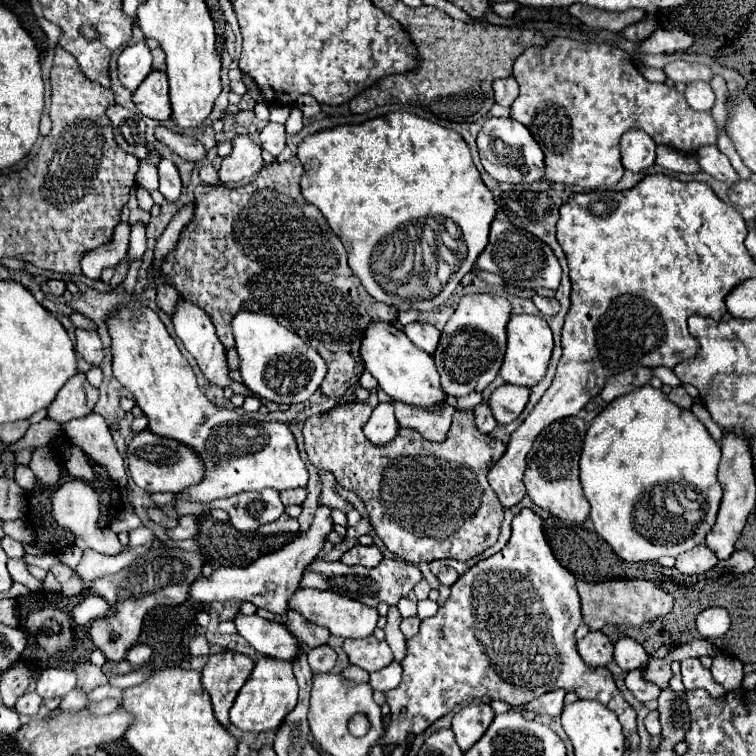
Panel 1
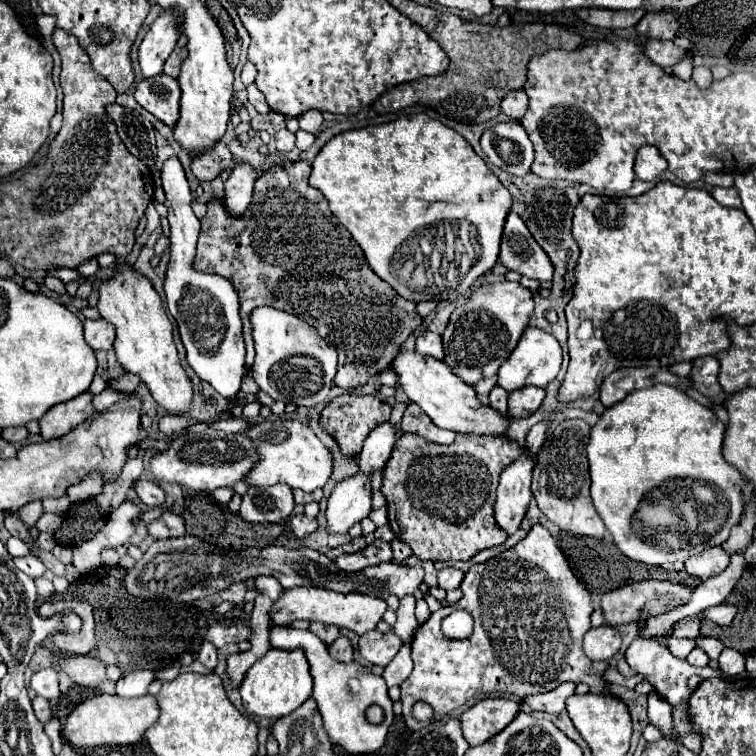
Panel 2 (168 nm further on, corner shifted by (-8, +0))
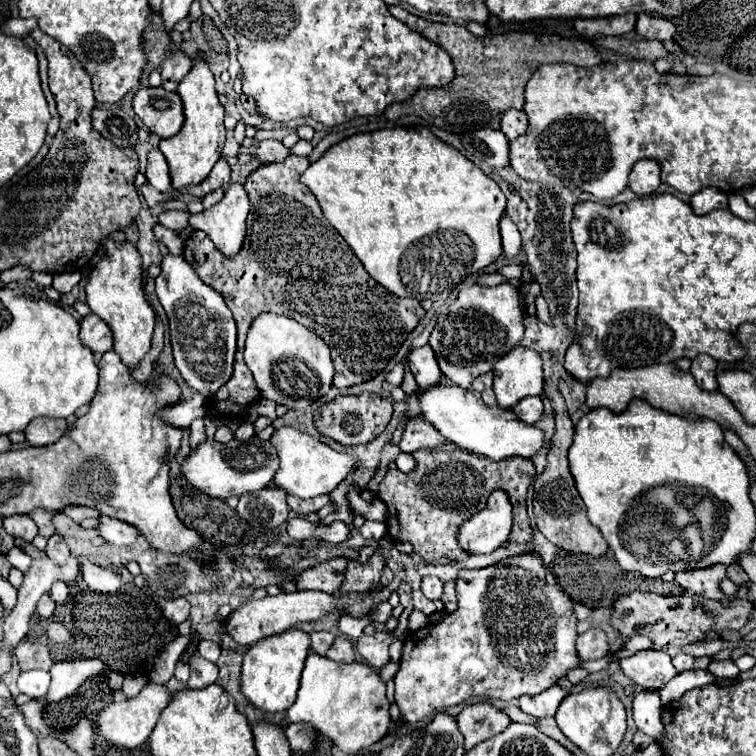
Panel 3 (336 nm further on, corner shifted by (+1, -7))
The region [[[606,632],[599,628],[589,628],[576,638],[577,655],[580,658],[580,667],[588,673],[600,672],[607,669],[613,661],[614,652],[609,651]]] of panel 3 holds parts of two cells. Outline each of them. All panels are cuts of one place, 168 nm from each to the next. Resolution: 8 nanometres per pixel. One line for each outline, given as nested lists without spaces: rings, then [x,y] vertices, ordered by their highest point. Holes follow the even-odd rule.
[[[589,628],[576,638],[577,655],[580,660],[597,660],[609,652],[606,632],[599,628]]]
[[[609,651],[607,656],[597,660],[580,660],[580,667],[583,667],[583,669],[587,670],[588,673],[600,672],[601,670],[609,667],[610,663],[613,661],[612,657],[614,654],[614,652]]]

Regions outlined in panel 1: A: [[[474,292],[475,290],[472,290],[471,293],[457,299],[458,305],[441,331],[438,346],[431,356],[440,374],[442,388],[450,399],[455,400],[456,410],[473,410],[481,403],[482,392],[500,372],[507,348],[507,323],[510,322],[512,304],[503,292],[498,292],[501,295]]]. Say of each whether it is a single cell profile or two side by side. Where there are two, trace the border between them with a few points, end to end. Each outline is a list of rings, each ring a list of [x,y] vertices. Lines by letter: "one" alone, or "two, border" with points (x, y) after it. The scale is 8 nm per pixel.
A: two, border (481, 392), (472, 391), (459, 396), (455, 400)

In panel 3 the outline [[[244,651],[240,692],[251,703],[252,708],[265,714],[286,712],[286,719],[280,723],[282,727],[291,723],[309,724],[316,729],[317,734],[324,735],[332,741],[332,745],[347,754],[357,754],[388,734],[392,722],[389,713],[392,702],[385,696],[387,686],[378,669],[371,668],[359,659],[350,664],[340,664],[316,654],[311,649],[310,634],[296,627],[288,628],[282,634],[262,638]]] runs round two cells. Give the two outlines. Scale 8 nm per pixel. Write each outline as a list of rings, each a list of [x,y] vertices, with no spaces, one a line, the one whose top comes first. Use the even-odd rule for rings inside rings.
[[[296,627],[288,628],[282,634],[258,640],[244,651],[240,692],[251,703],[252,708],[265,714],[273,714],[286,712],[296,704],[304,662],[312,651],[310,634]]]
[[[310,651],[304,662],[296,704],[287,709],[286,719],[280,725],[309,724],[317,734],[330,739],[340,751],[357,754],[388,734],[392,722],[389,713],[392,702],[385,696],[385,685],[380,671],[359,659],[350,664],[340,664]]]

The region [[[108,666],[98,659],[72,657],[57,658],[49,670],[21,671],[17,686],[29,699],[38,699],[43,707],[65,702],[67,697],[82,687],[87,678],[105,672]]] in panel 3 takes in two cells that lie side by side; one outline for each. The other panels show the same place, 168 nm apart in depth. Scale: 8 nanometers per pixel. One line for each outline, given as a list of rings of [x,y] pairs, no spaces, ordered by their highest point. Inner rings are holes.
[[[72,657],[72,659],[57,658],[49,668],[51,683],[47,695],[40,699],[43,707],[65,702],[67,697],[82,687],[87,678],[105,672],[108,666],[98,659]]]
[[[42,669],[21,671],[17,679],[18,689],[29,699],[40,700],[46,696],[50,683],[50,672]]]

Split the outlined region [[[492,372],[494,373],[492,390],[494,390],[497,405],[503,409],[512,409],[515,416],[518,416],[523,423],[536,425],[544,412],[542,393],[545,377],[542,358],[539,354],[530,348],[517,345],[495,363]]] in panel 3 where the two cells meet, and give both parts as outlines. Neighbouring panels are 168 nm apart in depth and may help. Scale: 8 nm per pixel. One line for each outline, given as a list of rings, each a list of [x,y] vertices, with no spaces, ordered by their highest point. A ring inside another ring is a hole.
[[[517,345],[495,363],[492,372],[492,390],[497,405],[503,409],[513,409],[523,398],[543,393],[542,358],[530,348]]]
[[[542,395],[523,398],[523,400],[513,406],[512,412],[514,412],[515,416],[518,416],[519,420],[523,423],[536,425],[544,412]]]

